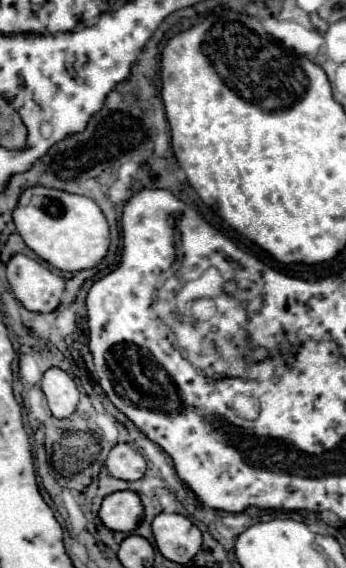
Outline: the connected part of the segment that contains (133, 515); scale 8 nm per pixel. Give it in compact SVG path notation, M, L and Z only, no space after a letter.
M131 490L109 494L99 508L99 520L115 532L131 532L143 518L143 504Z

